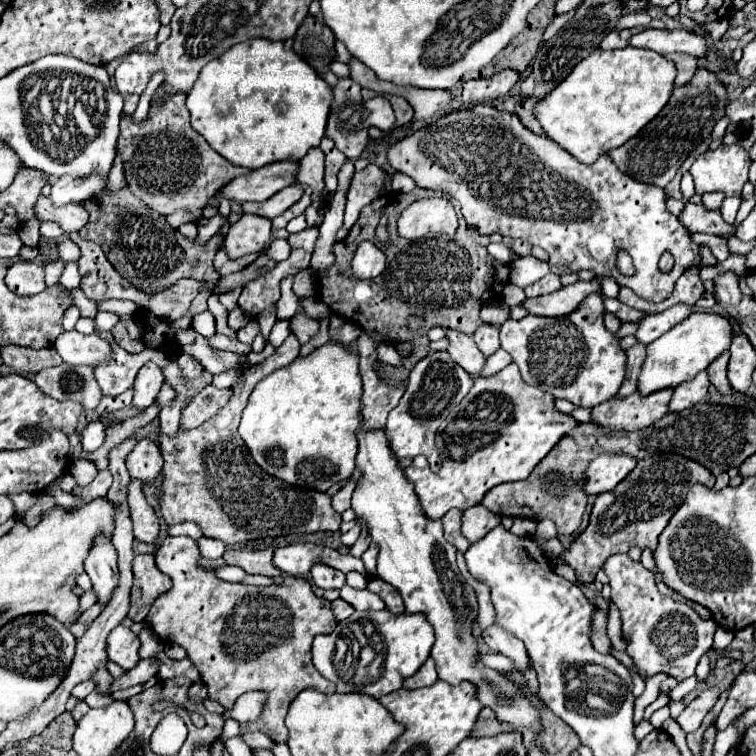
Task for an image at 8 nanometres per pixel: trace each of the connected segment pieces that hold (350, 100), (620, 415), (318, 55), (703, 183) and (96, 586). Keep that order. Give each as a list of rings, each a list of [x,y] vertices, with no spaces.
[[[351,78],[347,80],[339,80],[339,84],[333,88],[333,106],[331,106],[331,114],[329,114],[329,122],[327,122],[327,136],[335,140],[335,146],[349,158],[349,160],[357,160],[367,144],[367,130],[369,126],[377,126],[379,130],[391,130],[395,126],[395,114],[393,108],[389,104],[387,98],[377,96],[373,100],[363,102],[361,100],[361,86],[359,84],[347,84],[353,82]]]
[[[673,388],[659,390],[655,394],[643,396],[633,392],[627,398],[611,398],[591,410],[593,422],[601,424],[605,430],[639,430],[647,428],[665,414],[671,400]]]
[[[307,16],[295,34],[293,50],[315,70],[329,70],[335,60],[335,34],[321,20]]]
[[[733,144],[701,154],[689,172],[695,180],[697,194],[723,192],[725,196],[741,196],[749,164],[749,154]]]
[[[97,538],[87,560],[85,560],[85,572],[89,574],[93,582],[93,592],[97,596],[99,606],[107,606],[111,600],[111,594],[115,586],[119,584],[119,568],[117,568],[117,552],[113,544],[105,538]]]

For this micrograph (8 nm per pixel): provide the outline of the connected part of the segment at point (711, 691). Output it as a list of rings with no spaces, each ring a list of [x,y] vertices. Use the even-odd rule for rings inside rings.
[[[715,684],[715,686],[709,686],[705,688],[681,714],[675,719],[679,722],[679,726],[689,734],[693,730],[697,730],[701,726],[701,720],[705,718],[705,714],[709,712],[709,708],[715,706],[715,702],[719,700],[721,696],[721,688]]]

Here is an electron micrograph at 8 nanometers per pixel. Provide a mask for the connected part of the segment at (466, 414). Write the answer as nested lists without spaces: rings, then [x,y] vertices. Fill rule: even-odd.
[[[509,364],[493,376],[479,376],[451,418],[439,426],[439,444],[445,444],[443,454],[459,454],[459,460],[443,458],[439,472],[431,472],[427,458],[415,458],[407,468],[407,478],[415,484],[429,518],[441,518],[451,508],[467,510],[479,504],[493,486],[525,480],[563,434],[575,426],[579,422],[571,414],[559,412],[551,394],[523,382],[519,368]]]

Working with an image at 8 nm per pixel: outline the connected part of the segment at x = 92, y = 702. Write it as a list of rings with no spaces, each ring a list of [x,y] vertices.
[[[94,690],[89,696],[87,696],[85,701],[89,704],[90,708],[105,708],[112,704],[115,699],[112,695],[104,695]]]

